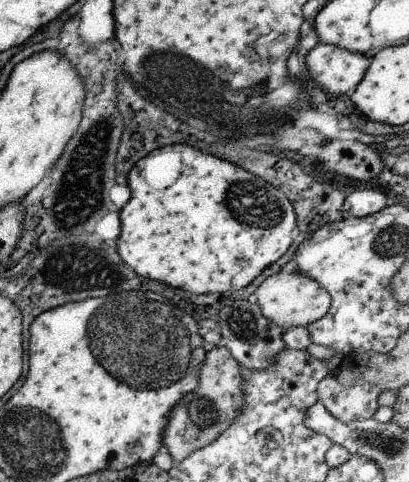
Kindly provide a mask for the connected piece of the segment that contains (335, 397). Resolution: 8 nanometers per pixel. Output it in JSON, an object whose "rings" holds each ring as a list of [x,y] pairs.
{"rings":[[[332,375],[318,383],[318,401],[326,407],[326,411],[342,423],[350,421],[368,421],[374,411],[380,407],[378,397],[382,393],[376,385],[356,385],[346,389]]]}

